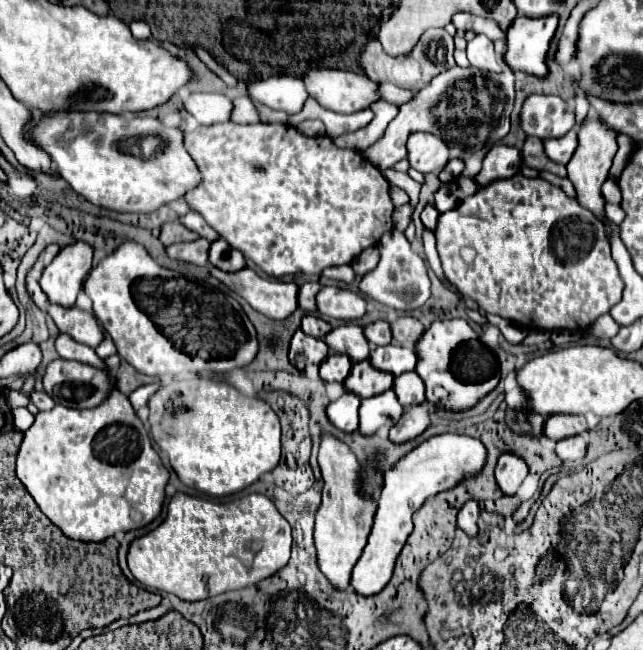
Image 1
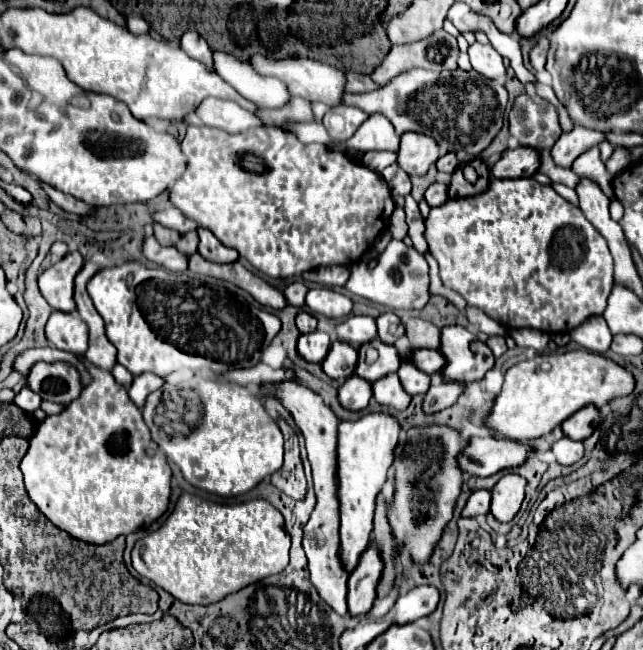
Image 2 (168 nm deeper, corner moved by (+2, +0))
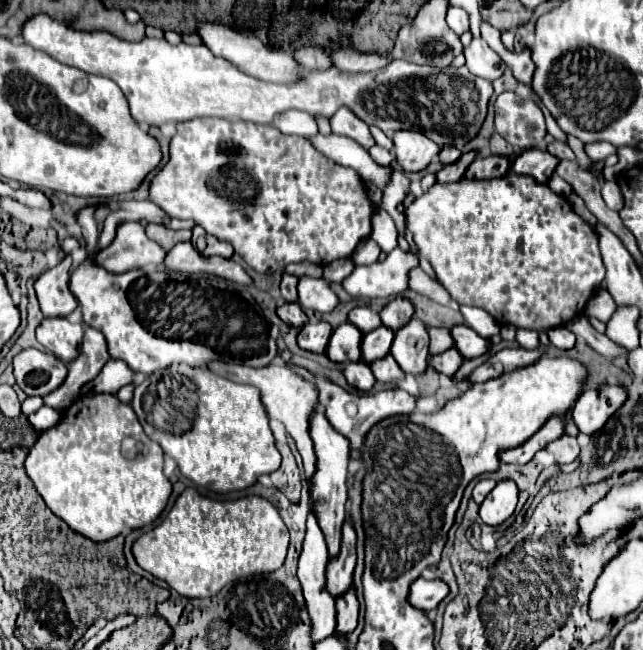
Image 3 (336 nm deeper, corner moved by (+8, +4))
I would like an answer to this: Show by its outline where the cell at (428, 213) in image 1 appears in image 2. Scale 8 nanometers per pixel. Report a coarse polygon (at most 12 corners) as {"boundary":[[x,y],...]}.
{"boundary":[[433,183],[425,191],[431,207],[449,199],[447,183]]}

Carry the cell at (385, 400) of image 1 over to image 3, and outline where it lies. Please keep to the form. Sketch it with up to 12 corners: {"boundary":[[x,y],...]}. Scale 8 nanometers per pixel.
{"boundary":[[393,357],[375,361],[371,371],[377,383],[401,383],[405,373]]}

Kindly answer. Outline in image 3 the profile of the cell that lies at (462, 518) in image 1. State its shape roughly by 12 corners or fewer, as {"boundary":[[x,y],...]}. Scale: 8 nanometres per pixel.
{"boundary":[[479,481],[473,487],[473,501],[481,503],[495,485],[495,481]]}

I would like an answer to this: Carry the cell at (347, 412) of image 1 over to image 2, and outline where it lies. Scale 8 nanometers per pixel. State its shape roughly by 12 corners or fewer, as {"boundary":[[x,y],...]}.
{"boundary":[[355,375],[339,387],[339,401],[351,411],[365,409],[371,385]]}

